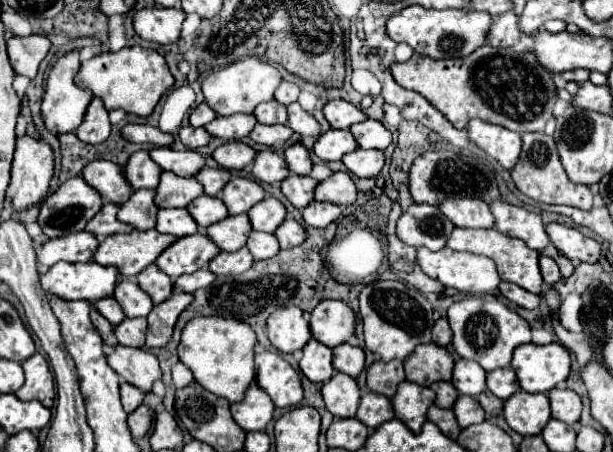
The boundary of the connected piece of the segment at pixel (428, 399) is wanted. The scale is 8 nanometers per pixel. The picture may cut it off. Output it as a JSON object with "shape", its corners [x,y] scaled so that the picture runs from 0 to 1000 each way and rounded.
{"shape":[[[667,841],[654,845],[648,858],[648,872],[641,876],[641,903],[644,920],[670,947],[677,960],[687,956],[687,942],[697,929],[697,907],[710,885],[710,867],[697,854],[674,850]]]}

